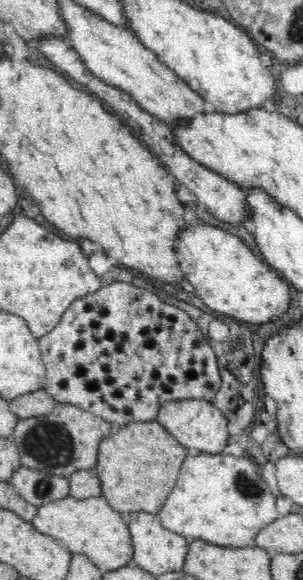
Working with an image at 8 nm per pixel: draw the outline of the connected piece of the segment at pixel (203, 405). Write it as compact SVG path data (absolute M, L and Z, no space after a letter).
M171 400L159 408L157 421L192 452L221 454L227 442L232 439L227 429L227 417L212 402L206 400Z

